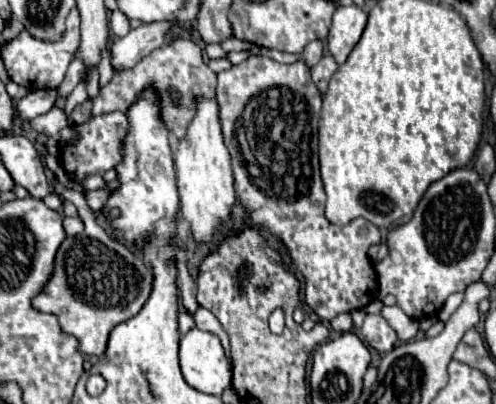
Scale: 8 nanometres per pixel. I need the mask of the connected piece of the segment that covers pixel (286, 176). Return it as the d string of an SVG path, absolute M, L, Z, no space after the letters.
M248 57L246 61L232 65L228 71L218 73L216 101L238 199L252 225L266 227L286 245L296 269L304 277L306 305L326 321L344 311L364 309L378 295L378 277L368 257L368 247L380 243L380 231L376 225L360 217L344 227L332 225L324 217L326 193L318 169L318 115L322 93L318 93L318 87L310 79L310 67L302 59L292 65L282 65L268 57Z

